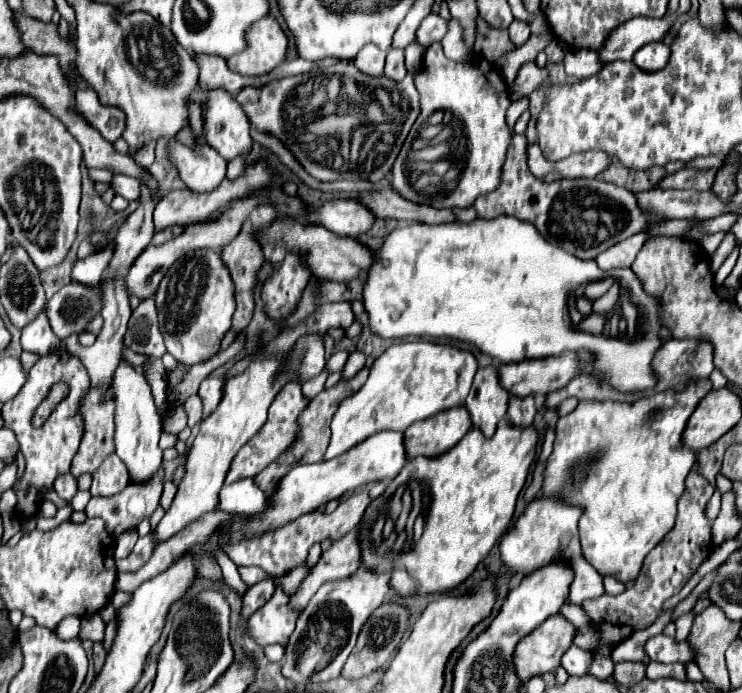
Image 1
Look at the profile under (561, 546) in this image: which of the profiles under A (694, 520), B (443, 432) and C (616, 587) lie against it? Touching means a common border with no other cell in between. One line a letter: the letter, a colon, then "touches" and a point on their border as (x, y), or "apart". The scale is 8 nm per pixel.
A: touches (591, 598)
B: apart
C: touches (603, 585)

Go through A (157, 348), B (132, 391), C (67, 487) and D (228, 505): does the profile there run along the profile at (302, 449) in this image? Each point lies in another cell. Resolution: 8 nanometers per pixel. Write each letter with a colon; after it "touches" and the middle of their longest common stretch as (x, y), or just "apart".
A: apart
B: apart
C: apart
D: touches (259, 488)

